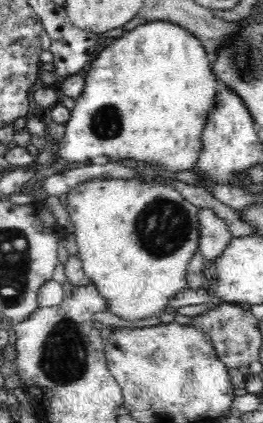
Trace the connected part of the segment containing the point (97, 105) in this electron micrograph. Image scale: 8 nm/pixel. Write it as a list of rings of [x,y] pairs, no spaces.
[[[151,20],[151,22],[139,24],[139,26],[132,30],[125,31],[122,35],[115,42],[111,43],[110,46],[107,46],[96,57],[95,61],[91,62],[91,66],[85,76],[83,92],[80,93],[79,98],[75,99],[75,106],[71,110],[71,118],[65,124],[66,131],[63,137],[57,140],[57,145],[55,146],[56,154],[65,162],[77,162],[81,165],[90,163],[94,156],[105,155],[111,158],[113,162],[120,163],[121,160],[129,158],[129,160],[135,160],[135,162],[140,163],[144,162],[144,164],[148,164],[149,166],[162,166],[162,168],[169,172],[180,173],[193,169],[203,148],[203,129],[207,124],[211,108],[215,106],[215,96],[218,95],[216,86],[219,82],[210,67],[211,63],[207,50],[203,47],[203,43],[199,41],[199,38],[191,34],[189,30],[166,20]]]

